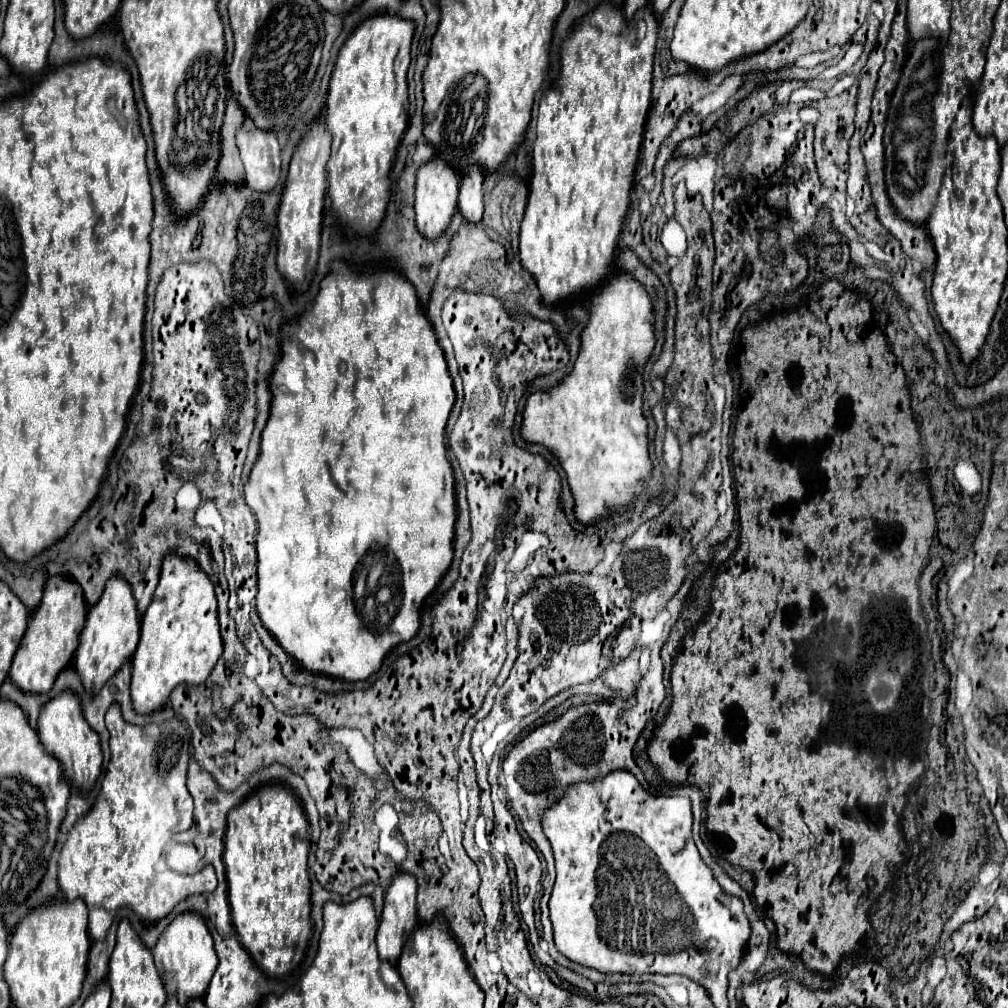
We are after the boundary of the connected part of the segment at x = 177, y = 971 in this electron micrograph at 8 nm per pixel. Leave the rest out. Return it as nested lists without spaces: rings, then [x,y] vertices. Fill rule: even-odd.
[[[187,911],[177,915],[167,929],[163,931],[161,939],[153,947],[153,959],[157,965],[157,971],[163,979],[163,985],[171,997],[177,997],[181,1007],[187,1007],[191,999],[199,999],[205,995],[209,979],[213,977],[213,971],[217,967],[217,955],[213,949],[213,937],[207,929],[205,919],[201,919],[199,913]]]

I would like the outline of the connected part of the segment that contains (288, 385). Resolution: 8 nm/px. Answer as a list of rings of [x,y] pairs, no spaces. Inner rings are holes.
[[[340,260],[331,263],[331,271],[329,275],[321,281],[321,289],[319,289],[319,295],[316,296],[311,306],[299,316],[298,319],[291,320],[289,323],[283,325],[283,355],[281,355],[281,361],[277,363],[275,367],[275,373],[271,375],[271,391],[273,391],[273,401],[271,401],[271,415],[269,415],[269,421],[263,429],[263,439],[261,439],[261,455],[251,471],[251,477],[249,481],[245,483],[245,501],[249,503],[249,507],[253,509],[255,517],[257,517],[257,523],[259,523],[259,531],[257,531],[257,553],[259,553],[259,569],[257,569],[257,613],[263,621],[263,625],[269,629],[269,633],[279,641],[279,645],[287,651],[287,655],[293,659],[297,671],[309,671],[309,673],[321,673],[321,675],[331,675],[331,677],[339,677],[339,679],[345,679],[345,681],[359,681],[359,679],[367,679],[371,673],[379,671],[385,655],[399,643],[415,637],[415,633],[419,631],[419,625],[421,625],[421,609],[425,605],[425,599],[427,595],[437,587],[437,583],[441,581],[441,577],[445,575],[445,571],[449,569],[451,565],[451,559],[453,559],[453,535],[455,535],[455,521],[457,521],[457,507],[455,507],[455,479],[453,479],[453,469],[451,469],[451,463],[447,459],[447,445],[445,445],[445,425],[447,425],[447,417],[451,413],[451,407],[455,403],[455,391],[453,391],[453,379],[447,371],[447,363],[445,363],[445,357],[443,357],[443,351],[433,335],[433,327],[429,323],[429,319],[425,317],[421,305],[417,303],[417,295],[413,295],[413,285],[405,279],[401,279],[401,275],[397,275],[397,271],[389,269],[389,271],[379,271],[379,273],[371,273],[371,275],[357,275],[351,267],[344,261]],[[341,361],[347,361],[345,369],[339,367]],[[369,551],[385,551],[385,557],[387,559],[363,559]],[[363,559],[363,563],[375,563],[375,565],[391,565],[389,569],[383,571],[383,575],[377,579],[375,585],[369,587],[367,595],[363,595],[361,599],[355,599],[353,601],[353,571],[355,567],[359,565],[359,561]],[[397,571],[401,571],[401,603],[397,603],[397,615],[393,615],[393,621],[389,623],[389,627],[385,631],[381,631],[381,635],[373,635],[373,631],[379,631],[377,627],[383,627],[385,625],[385,619],[387,619],[387,613],[393,609],[393,593],[395,593],[395,585],[397,585]],[[363,621],[367,621],[371,625],[371,631],[369,627],[365,627]]]

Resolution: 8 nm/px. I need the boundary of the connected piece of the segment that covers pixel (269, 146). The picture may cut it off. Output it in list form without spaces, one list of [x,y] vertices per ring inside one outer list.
[[[247,117],[237,131],[237,147],[245,167],[245,183],[253,191],[269,193],[281,177],[281,147],[275,133],[261,131]]]

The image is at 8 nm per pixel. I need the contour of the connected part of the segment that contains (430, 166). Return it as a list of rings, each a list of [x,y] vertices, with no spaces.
[[[431,159],[429,163],[421,165],[417,173],[417,191],[415,191],[415,213],[417,213],[417,229],[427,239],[437,239],[449,227],[455,211],[457,211],[457,195],[459,195],[461,177],[441,163],[441,159]]]

